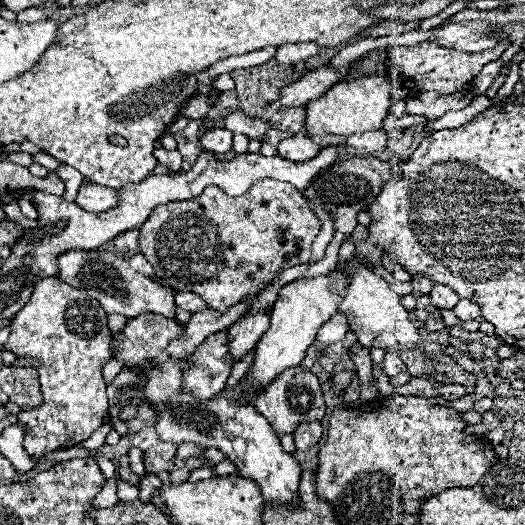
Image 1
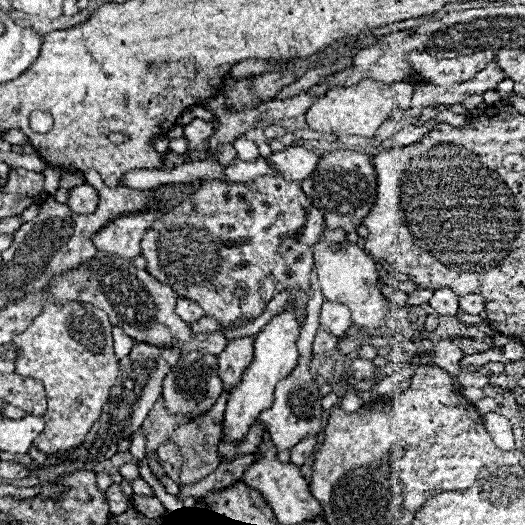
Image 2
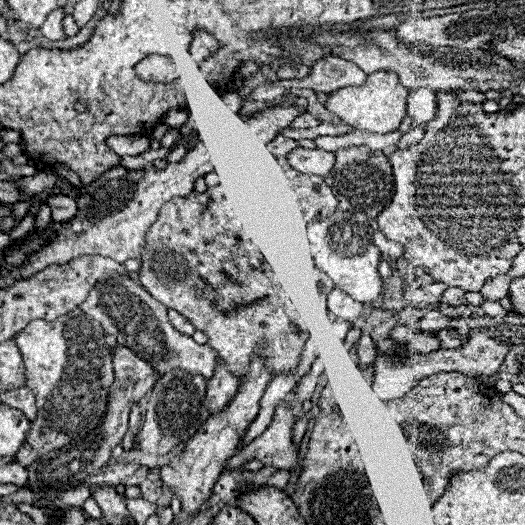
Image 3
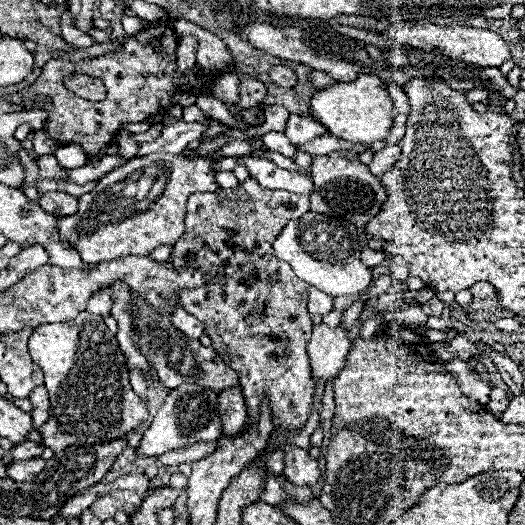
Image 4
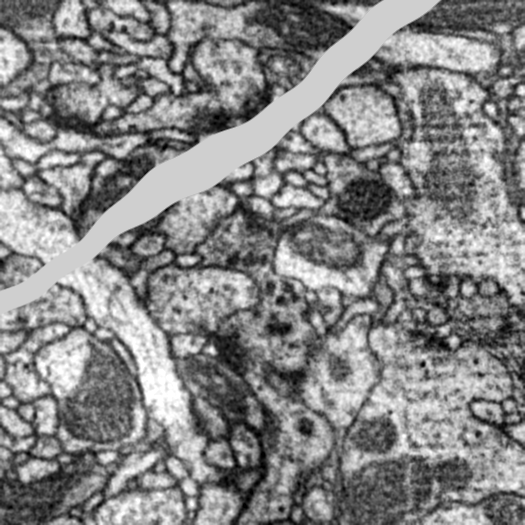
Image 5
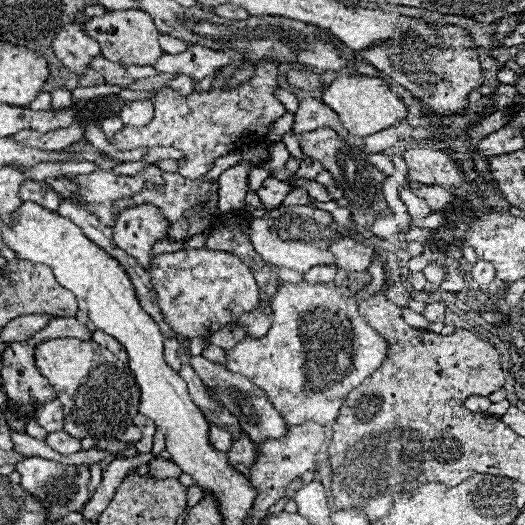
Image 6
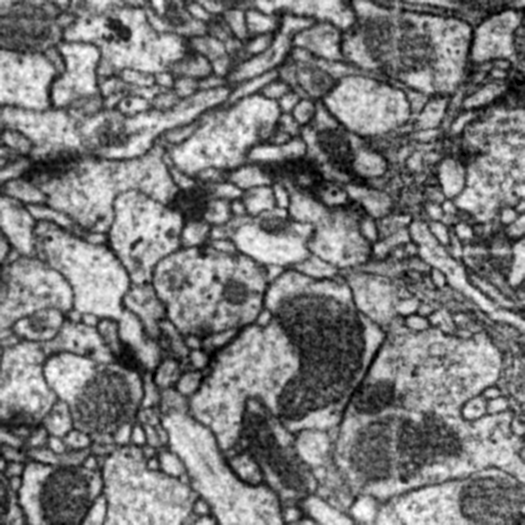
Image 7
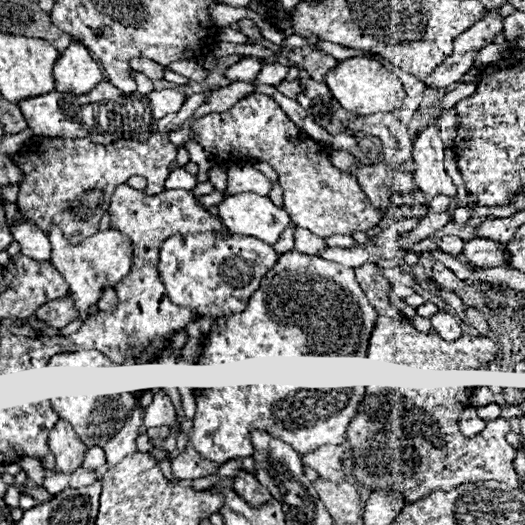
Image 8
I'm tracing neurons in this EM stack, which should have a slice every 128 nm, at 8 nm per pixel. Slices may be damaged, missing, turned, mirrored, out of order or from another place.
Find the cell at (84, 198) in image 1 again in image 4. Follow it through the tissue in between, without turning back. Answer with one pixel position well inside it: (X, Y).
(59, 205)

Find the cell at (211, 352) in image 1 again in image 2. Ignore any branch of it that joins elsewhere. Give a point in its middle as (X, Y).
(192, 388)

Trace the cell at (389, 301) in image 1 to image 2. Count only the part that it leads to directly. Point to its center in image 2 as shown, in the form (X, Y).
(347, 275)

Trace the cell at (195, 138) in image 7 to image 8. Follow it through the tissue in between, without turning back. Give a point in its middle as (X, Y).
(325, 200)

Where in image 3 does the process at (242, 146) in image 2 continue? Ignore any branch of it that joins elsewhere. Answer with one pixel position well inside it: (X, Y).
(280, 147)

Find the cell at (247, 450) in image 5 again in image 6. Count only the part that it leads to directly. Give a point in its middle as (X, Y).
(242, 457)

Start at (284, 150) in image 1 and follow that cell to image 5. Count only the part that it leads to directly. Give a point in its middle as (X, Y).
(287, 196)

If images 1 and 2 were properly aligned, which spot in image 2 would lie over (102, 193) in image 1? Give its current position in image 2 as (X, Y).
(102, 193)

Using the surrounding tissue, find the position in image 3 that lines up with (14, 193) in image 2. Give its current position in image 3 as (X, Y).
(3, 198)

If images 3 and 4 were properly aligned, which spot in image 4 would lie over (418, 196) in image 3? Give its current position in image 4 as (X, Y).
(403, 202)

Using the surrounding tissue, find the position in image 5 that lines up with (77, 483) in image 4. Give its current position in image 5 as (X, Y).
(79, 485)

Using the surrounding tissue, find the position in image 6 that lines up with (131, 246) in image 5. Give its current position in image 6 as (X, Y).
(123, 235)

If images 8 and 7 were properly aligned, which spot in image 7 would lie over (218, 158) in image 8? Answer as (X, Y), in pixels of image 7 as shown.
(219, 179)

